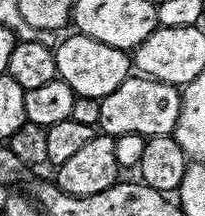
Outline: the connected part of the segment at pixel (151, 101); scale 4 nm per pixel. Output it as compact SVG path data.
M141 76L128 77L124 80L124 84L120 84L120 88L116 88L116 92L112 92L97 103L97 129L111 136L119 134L173 135L174 125L180 114L181 99L177 86Z

